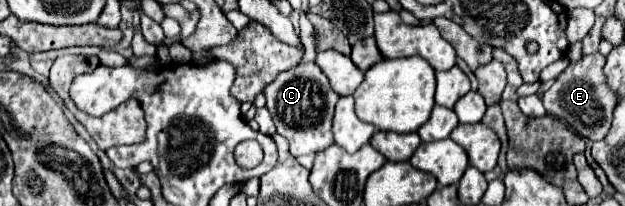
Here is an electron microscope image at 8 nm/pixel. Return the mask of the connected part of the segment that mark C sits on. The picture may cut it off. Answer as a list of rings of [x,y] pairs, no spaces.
[[[302,62],[278,74],[278,78],[264,90],[264,94],[266,94],[266,108],[270,110],[276,124],[276,132],[290,142],[290,154],[296,156],[296,160],[302,166],[311,170],[316,156],[314,152],[326,150],[330,144],[334,144],[330,128],[332,128],[334,104],[340,96],[330,88],[328,78],[314,62],[308,64]]]

